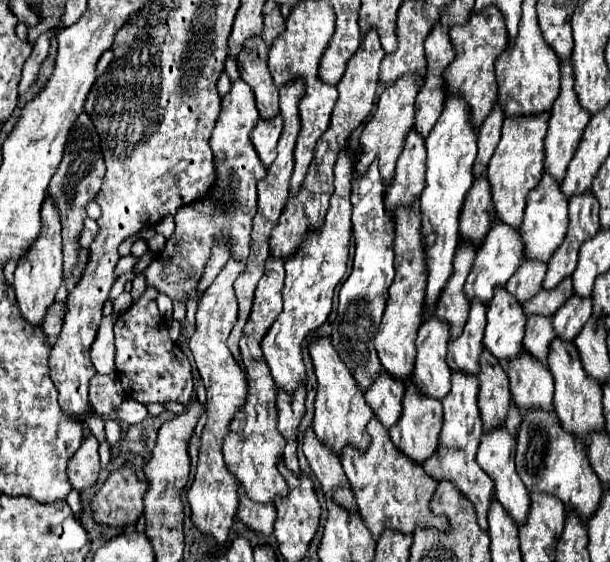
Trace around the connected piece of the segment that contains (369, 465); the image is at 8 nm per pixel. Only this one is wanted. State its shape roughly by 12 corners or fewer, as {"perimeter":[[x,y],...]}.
{"perimeter":[[373,416],[371,444],[341,452],[373,538],[447,530],[429,502],[437,480]]}

